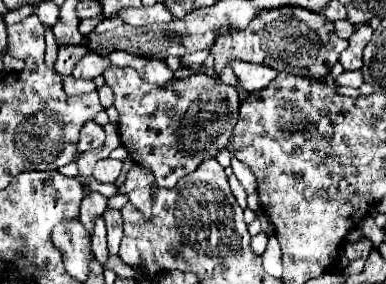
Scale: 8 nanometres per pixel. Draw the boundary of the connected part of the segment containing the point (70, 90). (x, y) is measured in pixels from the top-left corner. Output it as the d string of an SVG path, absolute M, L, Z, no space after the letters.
M66 76L62 84L64 84L64 92L66 94L88 94L88 92L96 90L92 80L76 80L72 76Z

